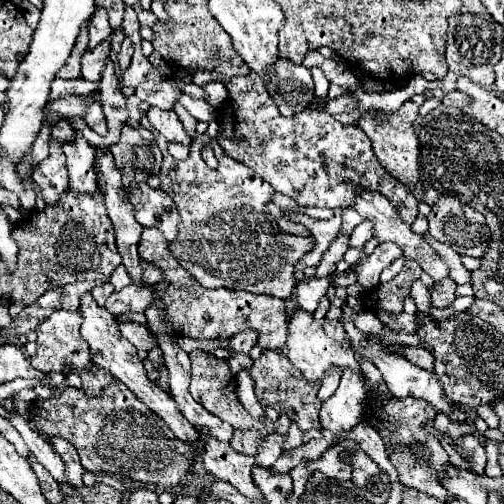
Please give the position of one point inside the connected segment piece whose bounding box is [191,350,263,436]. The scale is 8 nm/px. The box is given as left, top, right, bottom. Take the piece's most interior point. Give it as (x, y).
(212, 385)

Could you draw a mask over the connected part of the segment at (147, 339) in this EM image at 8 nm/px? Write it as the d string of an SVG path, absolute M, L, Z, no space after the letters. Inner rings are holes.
M119 322L119 332L125 336L137 350L153 350L157 346L157 340L145 330L143 326L135 322Z

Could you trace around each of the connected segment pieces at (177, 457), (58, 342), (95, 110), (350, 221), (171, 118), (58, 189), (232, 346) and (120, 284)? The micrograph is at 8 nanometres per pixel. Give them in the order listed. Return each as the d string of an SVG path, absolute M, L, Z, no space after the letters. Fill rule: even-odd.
M113 378L99 396L87 396L83 388L69 386L59 398L37 398L33 404L37 404L37 416L31 418L35 430L47 438L61 436L73 444L87 472L119 474L143 482L149 488L189 494L191 448L177 442L169 426L145 408L145 404L141 404L141 400L137 400L117 378Z
M57 310L45 322L41 322L37 326L37 354L31 358L31 366L45 374L49 372L65 374L65 366L71 366L75 370L87 370L91 354L89 344L81 338L79 326L81 326L81 314L67 310Z
M93 102L91 106L87 106L87 112L85 112L85 122L87 126L97 132L97 134L107 134L107 124L105 124L105 116L103 116L103 110L101 110L101 104L99 102Z
M348 207L343 209L342 211L342 224L341 230L339 230L339 234L345 234L345 236L351 236L351 232L353 232L353 228L357 226L357 224L361 224L363 222L363 218L353 210L353 208Z
M151 108L149 110L149 122L169 142L179 142L179 144L191 146L191 138L187 136L179 116L173 110L165 112L165 110L159 110L159 108Z
M61 144L51 146L49 156L35 168L33 180L41 186L41 194L47 206L59 204L59 198L65 192L65 154Z
M245 330L245 332L239 332L237 336L229 338L229 346L227 346L227 350L249 354L249 350L255 346L255 342L257 342L257 332Z
M119 266L113 274L111 274L111 284L113 284L113 288L115 288L115 292L119 292L121 288L125 288L125 286L129 286L133 280L129 280L129 274L125 272L125 268L123 266Z

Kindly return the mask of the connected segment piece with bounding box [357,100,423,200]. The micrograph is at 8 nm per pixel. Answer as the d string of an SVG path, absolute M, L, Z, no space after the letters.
M409 100L403 104L397 112L389 114L381 124L371 116L361 116L357 126L369 136L371 140L371 148L377 156L377 160L381 162L381 166L397 180L401 180L405 186L411 188L411 192L417 196L417 200L423 200L423 190L421 190L421 168L419 168L419 140L415 136L413 129L413 121L419 116L419 108L412 101Z

